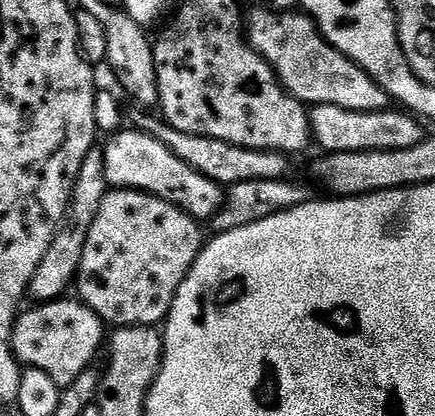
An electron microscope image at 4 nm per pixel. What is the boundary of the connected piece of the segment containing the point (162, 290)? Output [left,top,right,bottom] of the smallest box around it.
[75,189,201,328]

